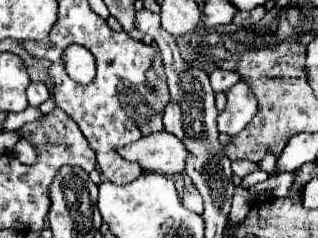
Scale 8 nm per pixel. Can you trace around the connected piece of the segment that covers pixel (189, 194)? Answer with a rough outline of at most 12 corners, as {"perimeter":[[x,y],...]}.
{"perimeter":[[193,185],[185,187],[183,205],[201,213],[201,197]]}

